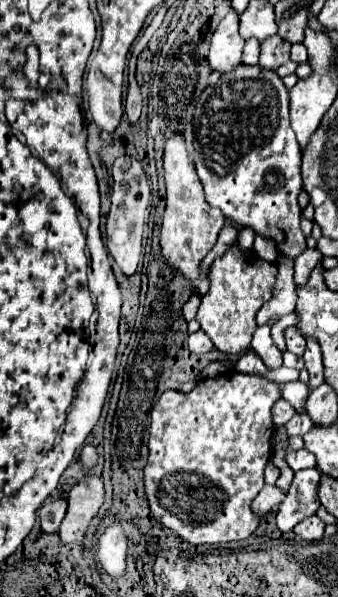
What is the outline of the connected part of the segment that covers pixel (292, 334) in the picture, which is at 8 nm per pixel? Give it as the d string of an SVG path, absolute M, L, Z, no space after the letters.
M288 327L284 331L284 339L286 339L286 347L290 353L294 353L298 357L304 353L306 341L304 341L304 335L300 335L300 331L296 331L296 327Z

